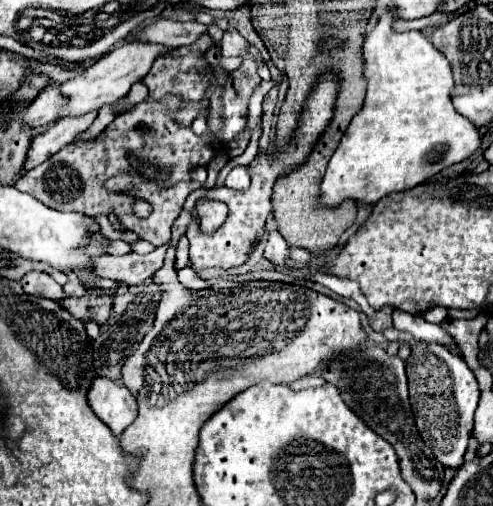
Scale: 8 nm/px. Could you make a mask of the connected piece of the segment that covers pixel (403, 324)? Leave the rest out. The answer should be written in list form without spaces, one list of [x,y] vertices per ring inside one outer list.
[[[394,311],[392,313],[392,327],[398,329],[398,331],[406,331],[420,341],[444,343],[446,347],[454,345],[454,339],[440,325],[426,323],[422,315],[412,315],[412,313],[406,313],[406,311]]]

